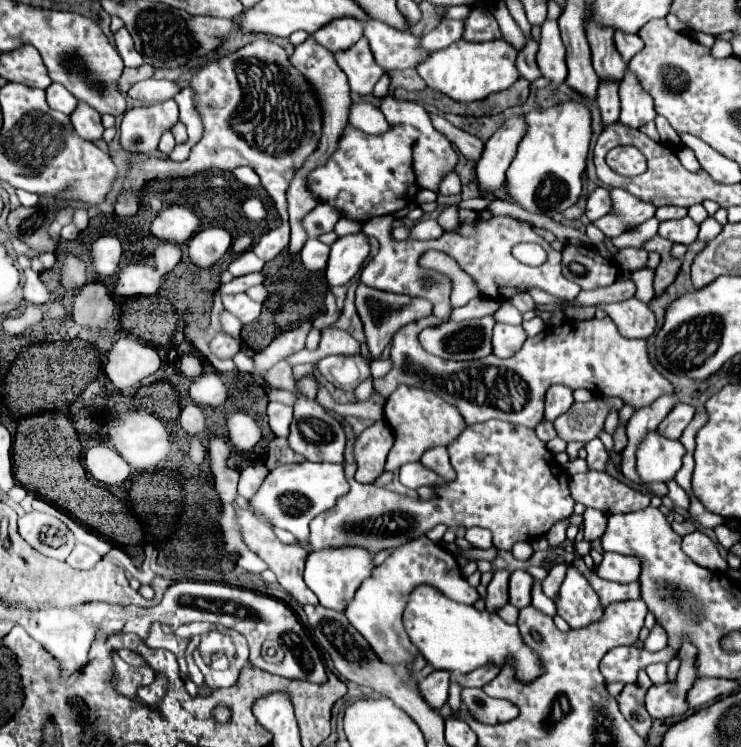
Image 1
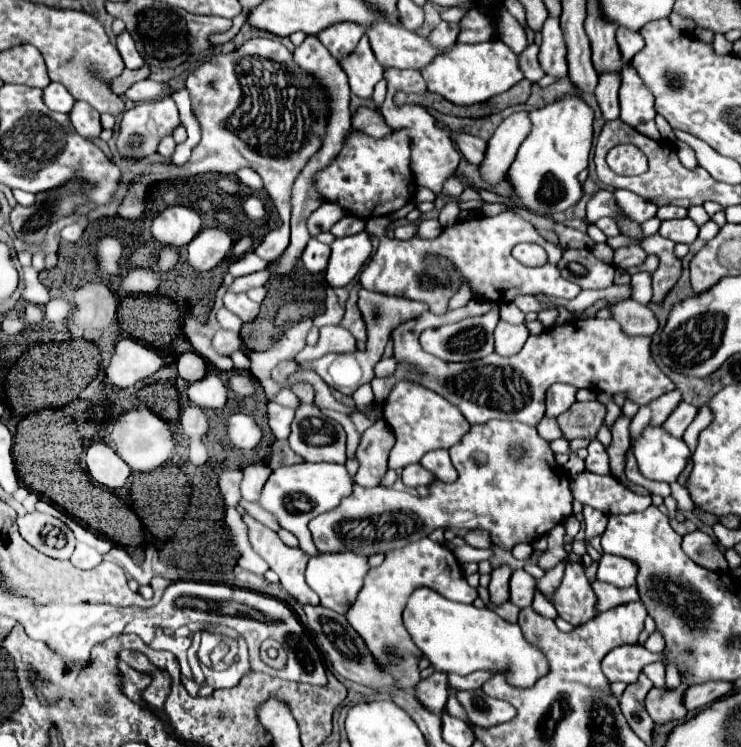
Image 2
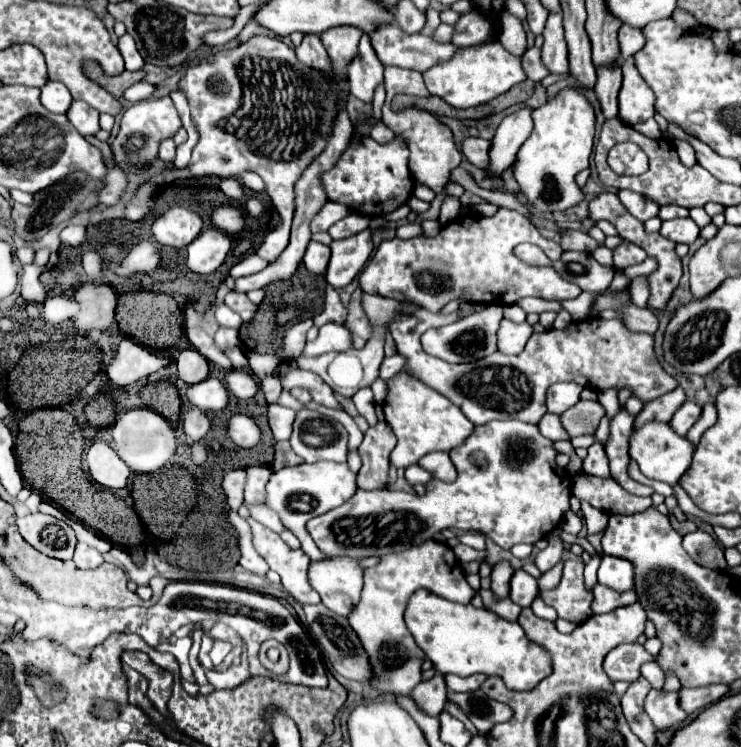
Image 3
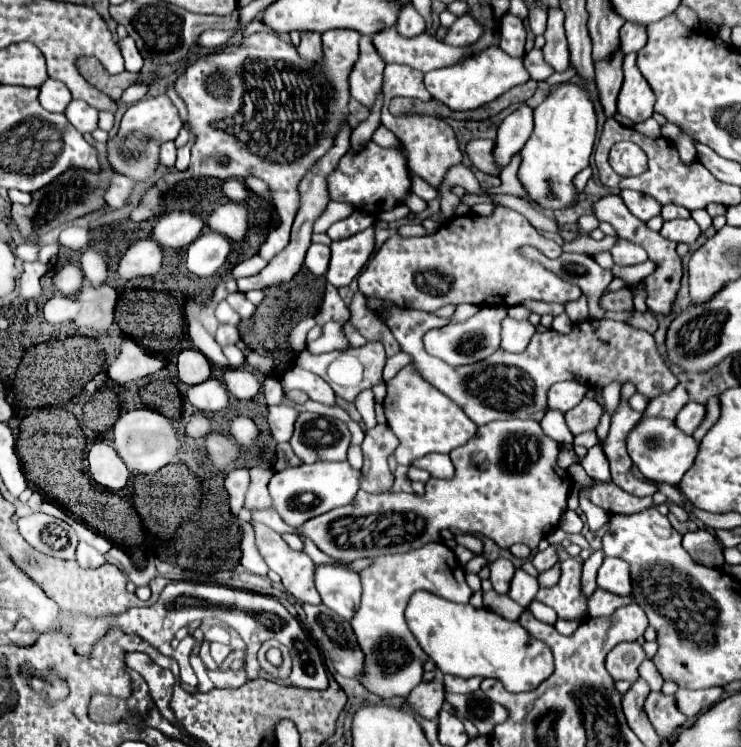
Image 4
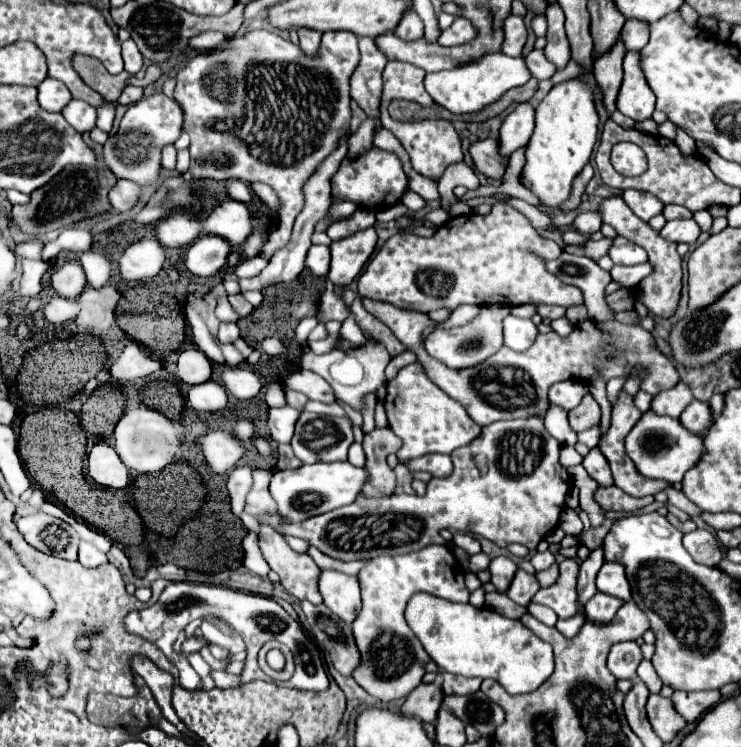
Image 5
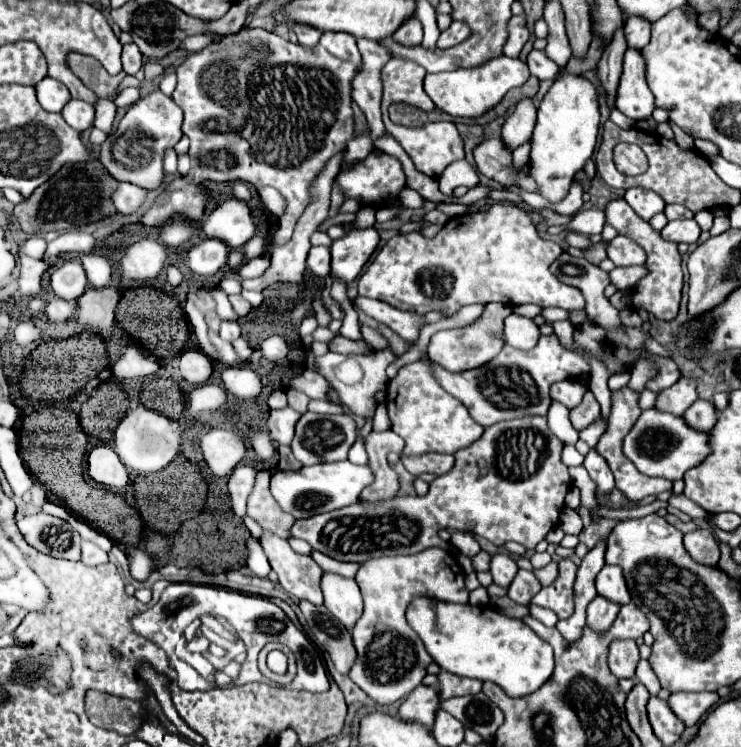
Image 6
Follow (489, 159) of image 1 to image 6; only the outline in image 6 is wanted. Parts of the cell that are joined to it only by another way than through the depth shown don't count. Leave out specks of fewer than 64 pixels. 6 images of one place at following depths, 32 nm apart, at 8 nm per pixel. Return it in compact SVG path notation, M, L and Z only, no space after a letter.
M526 98L516 104L514 112L506 118L506 122L502 126L504 146L512 152L514 148L528 142L532 136L534 124L536 124L536 108L534 108L532 100Z

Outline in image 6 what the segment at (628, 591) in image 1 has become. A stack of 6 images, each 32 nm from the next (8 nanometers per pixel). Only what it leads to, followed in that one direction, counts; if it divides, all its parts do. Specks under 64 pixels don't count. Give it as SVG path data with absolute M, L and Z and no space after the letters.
M596 596L590 604L588 604L588 626L592 630L604 632L616 618L620 606L612 604L612 600L604 600L602 596Z

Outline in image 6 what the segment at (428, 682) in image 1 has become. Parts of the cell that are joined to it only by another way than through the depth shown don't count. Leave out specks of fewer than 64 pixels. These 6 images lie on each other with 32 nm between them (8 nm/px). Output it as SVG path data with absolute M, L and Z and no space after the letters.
M420 684L400 706L398 716L402 720L416 720L424 726L432 726L432 720L436 718L436 710L440 706L440 694L434 686Z

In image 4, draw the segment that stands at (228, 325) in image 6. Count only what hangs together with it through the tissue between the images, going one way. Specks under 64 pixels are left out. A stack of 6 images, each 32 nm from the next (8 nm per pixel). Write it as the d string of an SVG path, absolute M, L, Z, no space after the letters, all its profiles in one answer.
M220 326L216 332L216 342L220 346L228 346L228 344L236 344L240 340L238 336L238 328L234 326Z

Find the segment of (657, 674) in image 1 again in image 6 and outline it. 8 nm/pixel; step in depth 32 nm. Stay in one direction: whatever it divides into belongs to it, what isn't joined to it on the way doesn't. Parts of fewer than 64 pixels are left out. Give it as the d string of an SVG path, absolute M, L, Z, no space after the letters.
M640 660L638 668L636 668L636 678L648 688L650 694L658 694L660 692L660 682L656 680L656 674L652 672L652 666L648 664L648 660Z

